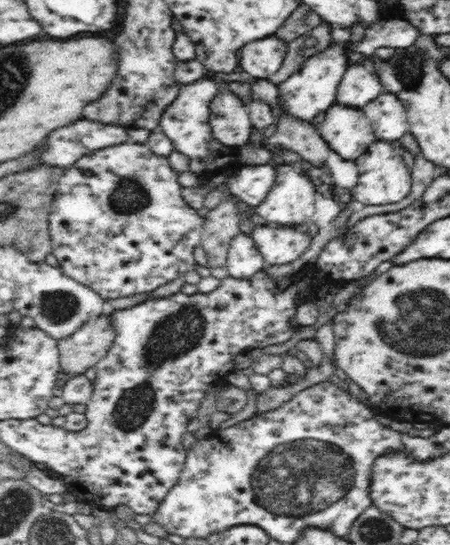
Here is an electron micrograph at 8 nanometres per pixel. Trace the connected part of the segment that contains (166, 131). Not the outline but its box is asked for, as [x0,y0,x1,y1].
[158,77,272,181]

